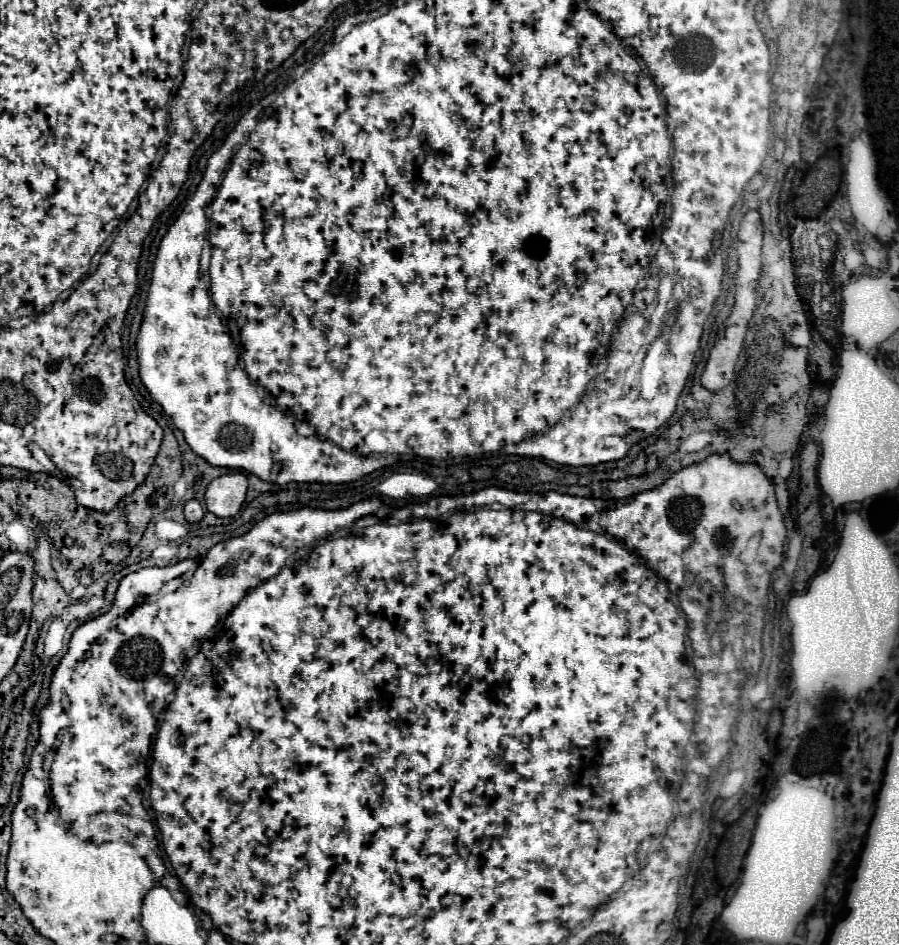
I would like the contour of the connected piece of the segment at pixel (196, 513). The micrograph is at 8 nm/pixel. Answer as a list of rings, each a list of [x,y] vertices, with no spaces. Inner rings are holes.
[[[190,500],[184,506],[184,516],[186,516],[188,522],[200,522],[202,520],[202,514],[204,514],[204,510],[202,510],[202,506],[200,506],[198,500]]]

